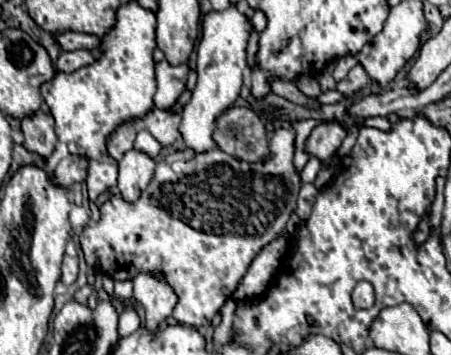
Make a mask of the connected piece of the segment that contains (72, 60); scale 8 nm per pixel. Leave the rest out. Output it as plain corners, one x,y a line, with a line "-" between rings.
78,49
78,51
62,51
56,65
60,71
74,71
74,69
80,69
84,65
90,65
94,61
94,57
90,55
90,51
86,49

